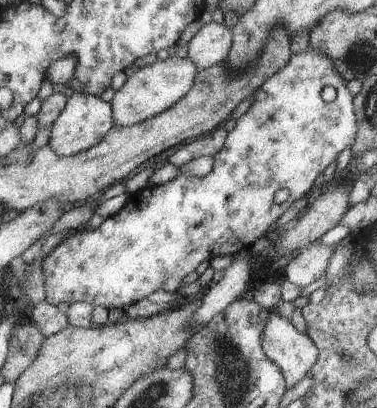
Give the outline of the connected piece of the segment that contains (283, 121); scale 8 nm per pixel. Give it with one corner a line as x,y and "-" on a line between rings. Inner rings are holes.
307,48
302,53
297,53
292,56
290,63
282,70
278,71
258,91
255,91
253,97
255,98
252,107
236,120
233,130
229,131
224,149
215,155
213,158
213,166
211,172
206,176
189,177
182,172
178,172
175,178
162,185
148,185
142,190
138,190
133,194
128,195
125,206
116,214
106,218
102,223
102,227
94,229
92,227
85,230
77,230
74,235
71,235
60,247
56,247
50,255
42,259
42,269
45,277
46,301
52,305
58,305
66,301
70,305
76,302
86,302
95,306
104,306
108,309
121,308
125,309
127,306
138,303
146,299
150,293
154,291
167,291
173,296
178,295
178,289
184,285
184,277
198,269
200,263
210,261
213,257
218,255
238,255
244,250
249,250
256,239
265,237
268,234
270,225
276,223
288,209
290,205
297,199
302,199
307,194
313,194
314,181
318,179
318,175
324,173
324,169
328,169
330,163
336,161
338,155
344,149
352,149
354,142
359,134
359,119
356,115
355,96
350,93
350,89
346,87
348,80
345,80
343,75
336,69
336,65
326,53
322,53
319,48
-
331,85
337,92
336,99
333,102
324,101
322,91
-
286,187
290,191
289,198
278,205
274,201
274,193
279,189

